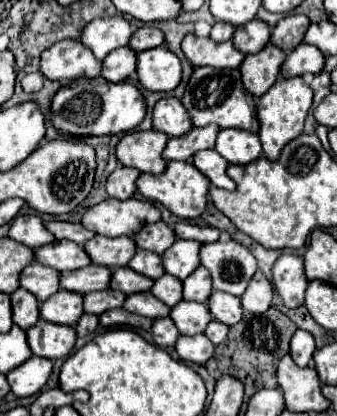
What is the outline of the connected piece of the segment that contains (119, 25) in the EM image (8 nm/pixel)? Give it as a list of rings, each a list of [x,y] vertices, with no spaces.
[[[103,17],[93,19],[87,23],[81,31],[79,41],[93,51],[97,59],[105,59],[107,53],[111,53],[117,47],[125,47],[133,35],[131,25],[121,17]]]

